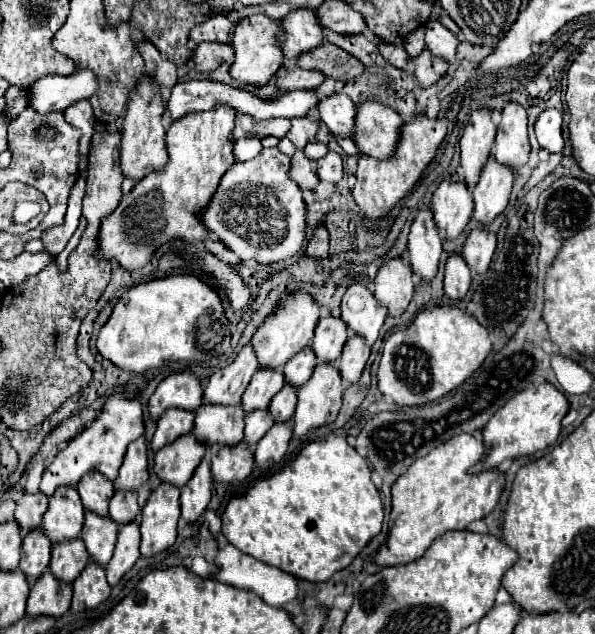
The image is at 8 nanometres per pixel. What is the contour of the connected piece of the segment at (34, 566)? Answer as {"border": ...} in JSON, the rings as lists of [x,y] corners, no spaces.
{"border":[[[36,528],[30,532],[30,536],[24,538],[22,542],[22,560],[20,560],[20,570],[28,578],[28,582],[36,582],[50,566],[50,552],[52,552],[52,542],[46,540],[42,528]]]}

